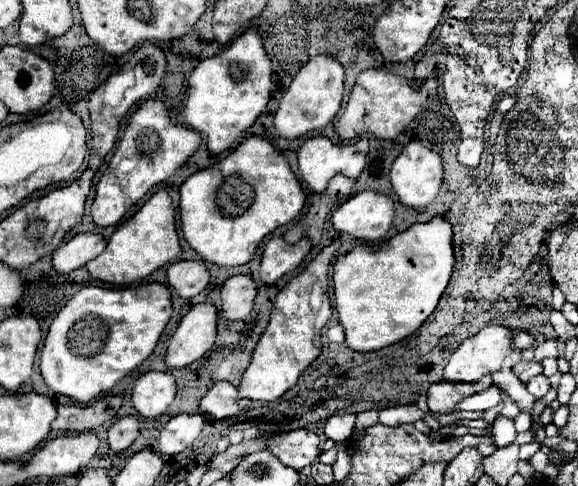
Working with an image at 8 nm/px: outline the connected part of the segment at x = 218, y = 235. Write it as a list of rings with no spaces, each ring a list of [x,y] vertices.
[[[252,135],[230,151],[228,157],[196,171],[180,185],[182,233],[202,261],[236,267],[254,257],[266,235],[298,217],[304,203],[304,189],[292,173],[288,159],[266,137]]]

